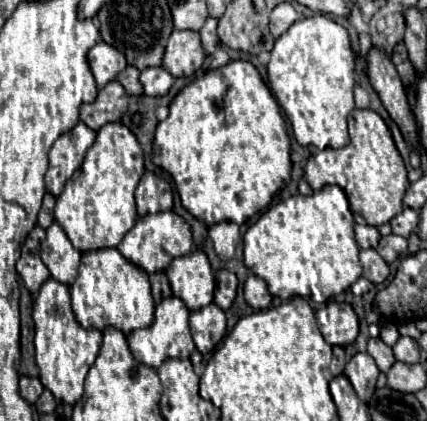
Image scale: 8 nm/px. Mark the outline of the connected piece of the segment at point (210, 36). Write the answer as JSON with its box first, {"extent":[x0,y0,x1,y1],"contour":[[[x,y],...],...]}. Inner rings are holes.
{"extent":[201,17,219,53],"contour":[[[207,17],[205,25],[201,27],[201,43],[205,53],[213,53],[215,47],[219,45],[219,37],[217,37],[217,19],[215,17]]]}

